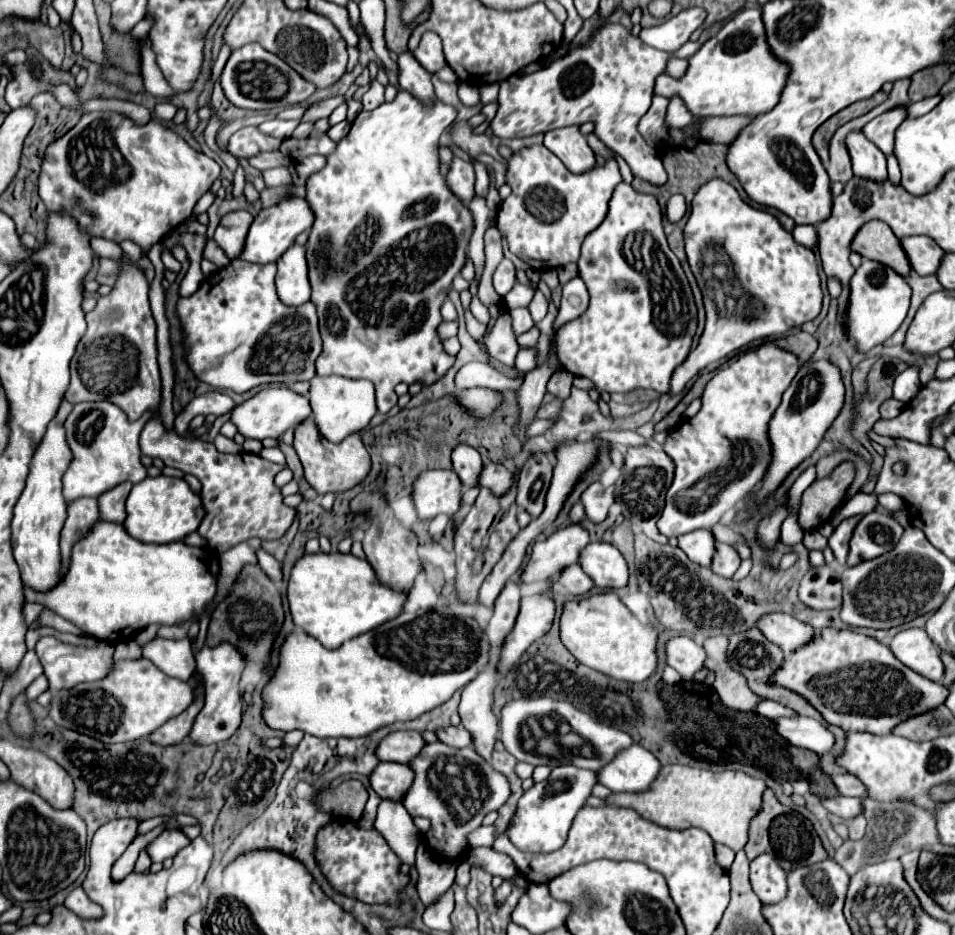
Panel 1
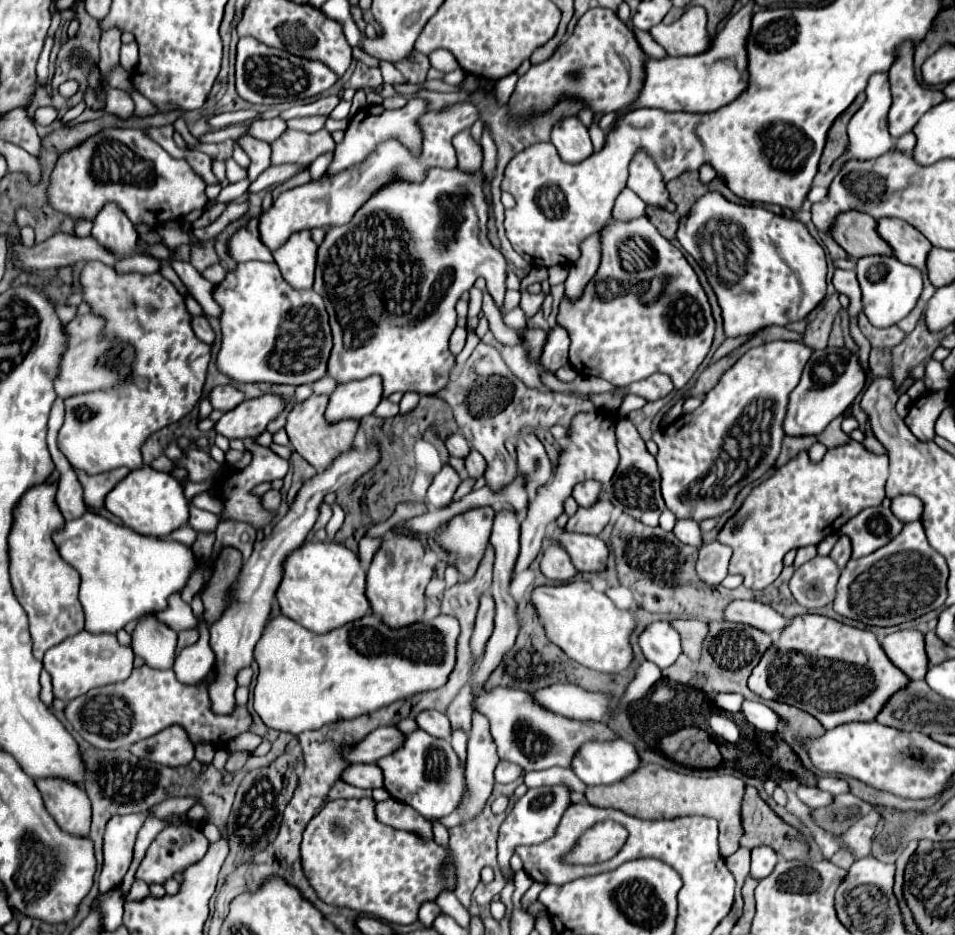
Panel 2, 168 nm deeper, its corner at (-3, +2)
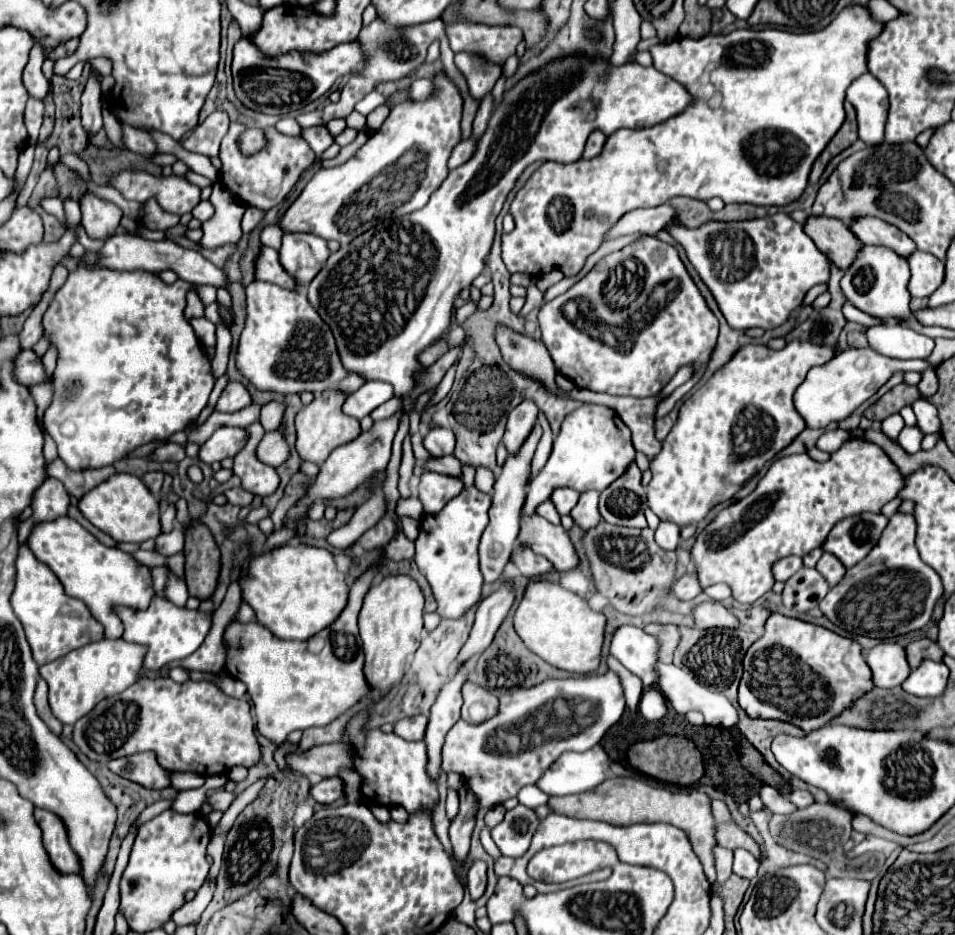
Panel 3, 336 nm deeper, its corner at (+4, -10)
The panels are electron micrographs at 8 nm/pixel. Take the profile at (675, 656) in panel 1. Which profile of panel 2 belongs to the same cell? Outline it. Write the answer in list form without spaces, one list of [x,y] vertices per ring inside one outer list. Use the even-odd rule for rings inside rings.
[[[653,622],[639,636],[639,646],[647,660],[657,664],[661,670],[671,666],[683,652],[681,636],[669,622]]]

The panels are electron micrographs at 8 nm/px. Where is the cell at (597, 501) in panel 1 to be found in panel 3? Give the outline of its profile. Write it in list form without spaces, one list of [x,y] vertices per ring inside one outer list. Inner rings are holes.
[[[556,488],[554,492],[552,492],[552,504],[556,506],[556,510],[564,516],[564,514],[570,514],[570,510],[576,506],[576,502],[578,502],[578,492],[576,490],[572,490],[572,488]]]

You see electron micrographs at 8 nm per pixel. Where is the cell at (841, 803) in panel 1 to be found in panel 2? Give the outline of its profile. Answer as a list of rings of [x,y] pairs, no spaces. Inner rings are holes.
[[[799,786],[797,796],[799,796],[807,806],[811,806],[811,808],[829,806],[829,804],[835,800],[833,794],[827,794],[827,792],[823,792],[823,790],[819,790],[819,788],[809,788],[809,786]]]

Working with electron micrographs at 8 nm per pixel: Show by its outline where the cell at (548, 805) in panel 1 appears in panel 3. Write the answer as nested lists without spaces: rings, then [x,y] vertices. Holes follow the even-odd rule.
[[[518,804],[514,810],[506,812],[498,826],[492,828],[492,840],[502,856],[520,856],[528,850],[538,824],[540,820],[534,810]]]

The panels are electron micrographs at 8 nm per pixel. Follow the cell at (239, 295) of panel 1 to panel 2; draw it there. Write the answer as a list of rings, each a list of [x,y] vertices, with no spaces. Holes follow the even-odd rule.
[[[243,262],[235,270],[227,270],[221,284],[213,288],[213,300],[221,306],[221,350],[217,354],[217,370],[237,382],[271,382],[271,384],[313,384],[327,372],[331,352],[331,328],[323,298],[313,290],[293,290],[283,278],[275,262]]]

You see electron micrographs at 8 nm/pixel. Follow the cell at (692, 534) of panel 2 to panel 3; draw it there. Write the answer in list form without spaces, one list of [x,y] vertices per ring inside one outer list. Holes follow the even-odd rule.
[[[660,522],[656,532],[654,532],[654,540],[660,548],[664,550],[676,550],[678,546],[678,538],[680,538],[680,528],[672,522]]]

